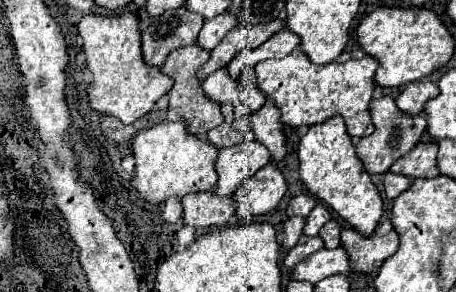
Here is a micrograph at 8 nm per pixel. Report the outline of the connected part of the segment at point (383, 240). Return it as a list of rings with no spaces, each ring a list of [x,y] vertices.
[[[345,228],[341,232],[341,248],[347,248],[349,254],[349,266],[357,274],[371,274],[375,276],[381,268],[381,264],[397,252],[399,236],[391,230],[385,236],[369,236],[361,238],[351,228]]]

